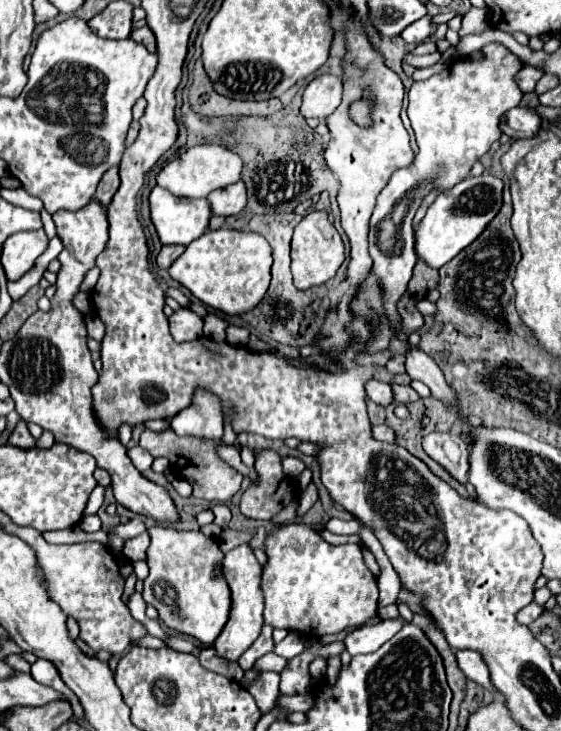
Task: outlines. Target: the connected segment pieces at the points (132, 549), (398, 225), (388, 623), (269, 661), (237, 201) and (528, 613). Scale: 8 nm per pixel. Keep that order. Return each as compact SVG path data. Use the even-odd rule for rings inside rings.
M148 532L146 534L140 534L138 538L132 538L124 544L124 554L130 562L136 562L136 560L144 560L146 558L146 550L150 546L150 538L148 538Z
M490 42L482 48L484 52L484 60L472 60L472 58L466 58L462 62L456 62L454 66L450 66L450 70L444 70L436 76L430 76L428 80L424 82L414 82L408 96L410 96L410 104L408 104L408 118L410 118L410 124L412 124L412 130L414 130L414 136L416 136L416 142L418 142L418 156L414 158L414 162L408 166L408 168L402 168L402 170L396 170L390 178L390 182L382 188L382 192L378 194L378 200L376 200L376 206L374 206L374 212L372 212L372 218L370 218L370 256L374 260L374 268L372 272L378 276L378 282L380 282L380 288L382 288L382 304L384 304L384 316L390 324L390 330L394 332L394 336L408 348L406 350L406 372L412 380L420 380L424 382L430 390L432 390L432 396L444 400L444 402L450 402L450 404L456 404L456 394L450 390L450 386L446 386L444 378L442 378L442 372L438 368L438 364L428 356L424 354L422 350L418 350L416 346L410 346L408 344L408 336L402 332L402 324L400 324L400 314L398 314L398 308L396 304L400 302L400 298L408 292L408 282L412 280L412 270L418 262L418 256L414 254L414 230L412 230L412 218L422 202L422 198L434 188L442 192L442 190L448 190L450 186L454 186L458 180L466 178L472 164L484 154L488 152L488 148L492 146L492 142L496 142L500 138L500 118L504 112L508 112L510 108L518 106L520 98L522 98L522 90L516 86L514 82L514 74L522 68L522 62L520 58L516 58L504 44L500 42Z
M380 620L378 624L362 626L346 634L344 646L350 652L350 656L370 654L378 650L384 642L388 642L400 628L402 628L402 622L398 620Z
M266 654L262 658L256 660L256 664L252 668L260 668L260 664L264 664L264 670L274 670L274 672L280 672L284 666L286 666L286 660L276 656L276 654Z
M244 182L230 184L226 188L214 190L208 194L208 202L212 208L212 214L218 216L232 216L238 214L246 204L246 188Z
M528 604L526 608L522 608L522 610L516 614L516 620L518 620L520 624L530 624L530 622L534 622L542 612L544 612L544 608L540 608L538 604Z

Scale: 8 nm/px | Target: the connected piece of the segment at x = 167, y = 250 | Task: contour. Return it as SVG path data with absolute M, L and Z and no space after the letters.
M178 244L178 246L162 246L156 262L158 262L160 268L170 268L170 264L172 264L182 252L184 252L184 246L180 246L180 244Z

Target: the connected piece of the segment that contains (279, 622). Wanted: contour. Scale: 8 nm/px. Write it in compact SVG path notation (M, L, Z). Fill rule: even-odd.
M304 522L278 524L266 536L266 556L268 562L262 566L262 594L264 594L264 624L272 628L284 628L290 632L300 632L304 636L322 638L330 634L340 634L346 628L356 628L378 614L378 586L376 576L364 566L358 544L328 544L318 532L314 532Z

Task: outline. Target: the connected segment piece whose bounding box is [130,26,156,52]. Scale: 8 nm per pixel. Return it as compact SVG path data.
M142 26L142 28L132 30L130 38L134 38L140 44L144 44L150 52L156 52L156 38L154 38L154 34L152 34L152 30L148 26Z

